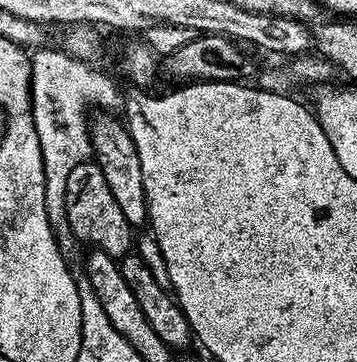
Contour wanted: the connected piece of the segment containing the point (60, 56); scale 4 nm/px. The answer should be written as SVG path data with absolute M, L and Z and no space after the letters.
M36 49L31 52L32 60L32 112L34 129L38 129L38 145L42 145L42 165L46 173L46 213L56 233L60 250L72 257L78 248L78 240L68 230L66 217L66 181L78 165L89 162L92 142L88 136L90 114L88 107L116 109L122 103L122 91L112 84L108 75L95 71L91 62L76 59L62 49L48 51Z

